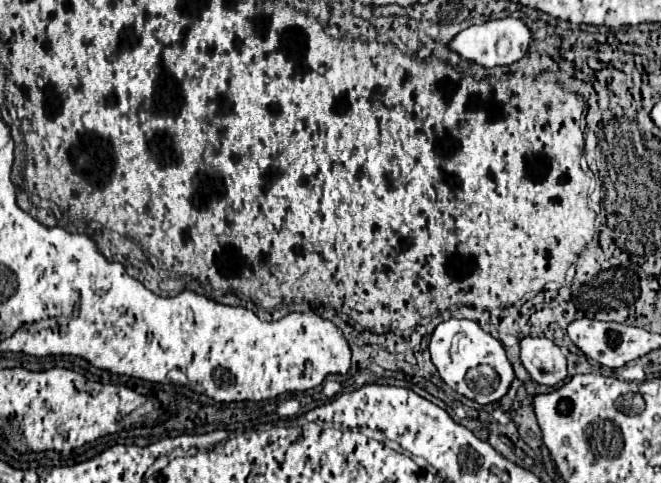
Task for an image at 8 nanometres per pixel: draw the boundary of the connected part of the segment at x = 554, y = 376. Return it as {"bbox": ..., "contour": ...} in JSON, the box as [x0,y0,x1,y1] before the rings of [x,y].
{"bbox":[521,338,567,386],"contour":[[[521,338],[521,362],[531,378],[545,386],[555,386],[567,376],[567,362],[561,348],[549,338]]]}

